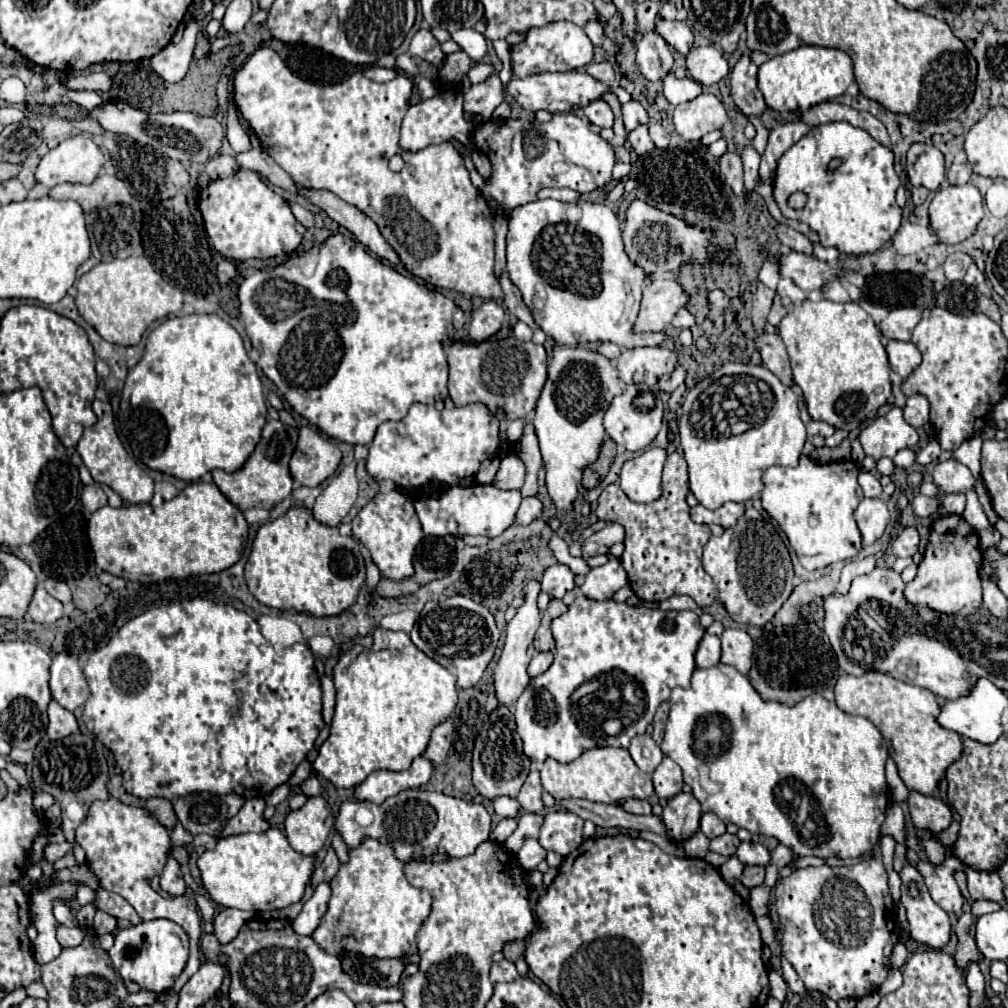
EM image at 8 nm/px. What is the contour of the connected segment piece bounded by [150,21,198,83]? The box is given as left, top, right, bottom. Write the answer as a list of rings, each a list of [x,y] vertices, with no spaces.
[[[192,21],[192,23],[186,25],[184,37],[182,37],[180,43],[170,43],[168,47],[164,47],[160,53],[156,53],[150,59],[150,67],[164,81],[176,83],[186,75],[188,65],[192,61],[194,45],[196,45],[196,33],[198,33],[198,25]]]

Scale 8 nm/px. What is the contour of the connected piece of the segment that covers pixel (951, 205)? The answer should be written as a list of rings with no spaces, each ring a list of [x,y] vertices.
[[[972,183],[962,187],[948,185],[940,189],[930,203],[930,227],[938,241],[946,245],[956,245],[972,237],[982,217],[982,195]]]

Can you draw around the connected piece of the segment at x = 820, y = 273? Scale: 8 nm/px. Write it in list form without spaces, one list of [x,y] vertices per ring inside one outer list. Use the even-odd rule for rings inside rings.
[[[784,253],[778,259],[780,265],[780,277],[792,279],[802,291],[814,291],[826,285],[828,279],[834,279],[836,275],[848,275],[840,267],[830,267],[826,261],[820,261],[810,255],[802,253]]]

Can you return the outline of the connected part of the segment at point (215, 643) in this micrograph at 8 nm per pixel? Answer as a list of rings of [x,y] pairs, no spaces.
[[[190,599],[180,603],[170,603],[164,607],[148,609],[146,613],[130,619],[124,623],[124,627],[110,639],[106,647],[100,651],[94,651],[84,667],[84,675],[88,681],[90,697],[84,705],[84,723],[86,727],[114,753],[116,763],[122,769],[124,777],[124,789],[130,795],[136,795],[140,799],[150,797],[182,797],[194,791],[208,791],[214,795],[228,795],[236,793],[244,799],[252,797],[266,797],[270,791],[274,791],[278,785],[286,783],[294,769],[304,761],[308,751],[314,747],[314,741],[320,733],[320,727],[324,727],[322,721],[322,691],[320,681],[314,673],[314,655],[306,643],[294,643],[292,647],[286,647],[282,653],[276,653],[268,639],[260,633],[258,623],[246,615],[244,611],[234,609],[232,605],[218,605],[206,599]]]

